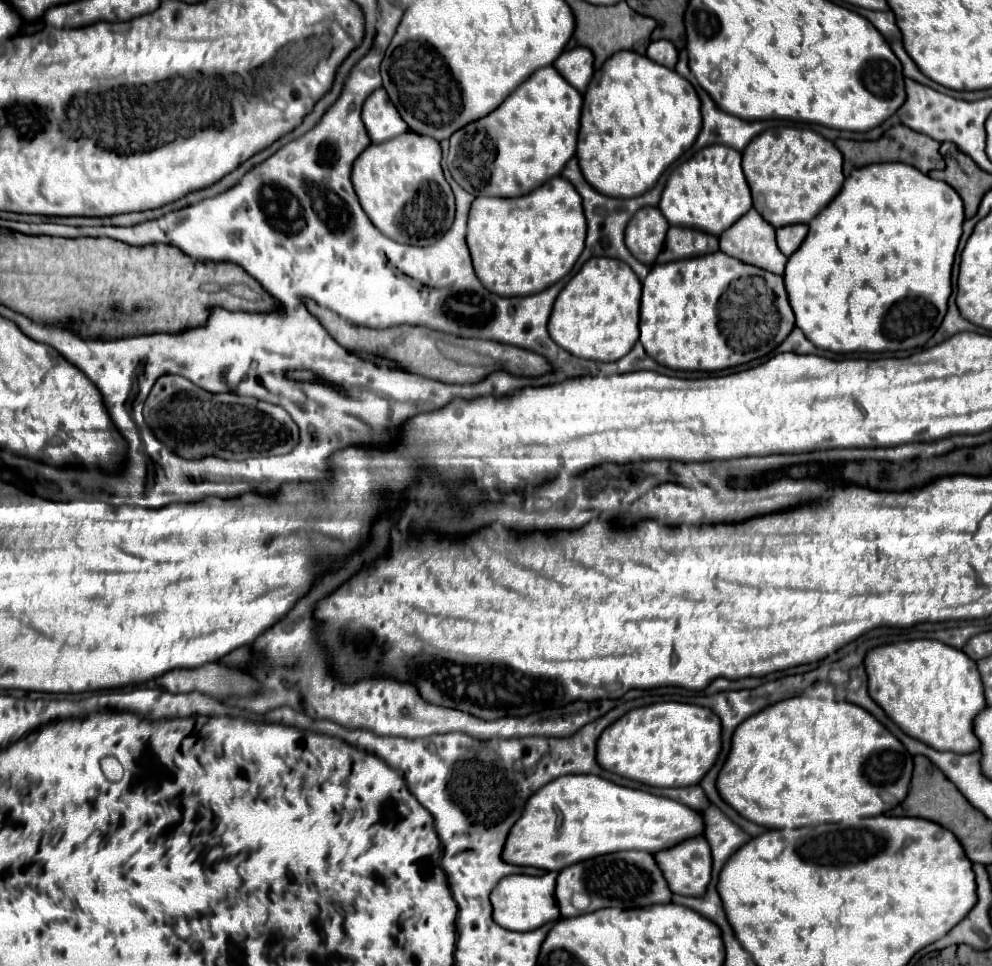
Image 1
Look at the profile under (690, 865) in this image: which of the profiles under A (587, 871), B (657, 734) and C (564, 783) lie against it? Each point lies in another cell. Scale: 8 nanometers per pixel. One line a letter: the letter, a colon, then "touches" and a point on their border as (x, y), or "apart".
A: touches (663, 874)
B: apart
C: touches (677, 844)

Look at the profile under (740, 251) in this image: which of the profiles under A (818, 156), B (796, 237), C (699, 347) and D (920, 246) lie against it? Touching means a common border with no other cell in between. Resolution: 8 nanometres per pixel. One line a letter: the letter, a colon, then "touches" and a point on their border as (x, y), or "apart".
A: touches (763, 217)
B: touches (777, 245)
C: touches (750, 263)
D: touches (785, 265)

